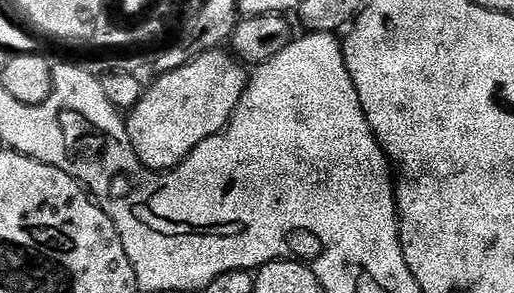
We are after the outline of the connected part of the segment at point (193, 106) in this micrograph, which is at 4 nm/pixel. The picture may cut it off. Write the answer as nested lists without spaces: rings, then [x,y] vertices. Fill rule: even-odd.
[[[224,49],[202,53],[182,69],[160,75],[126,119],[128,136],[140,164],[157,173],[171,171],[202,141],[224,130],[238,101],[242,101],[249,78],[245,64]]]

